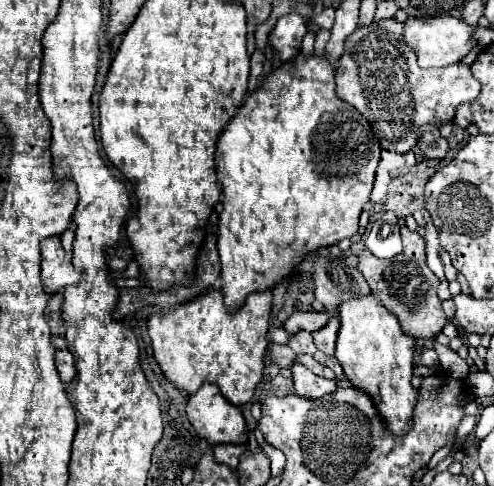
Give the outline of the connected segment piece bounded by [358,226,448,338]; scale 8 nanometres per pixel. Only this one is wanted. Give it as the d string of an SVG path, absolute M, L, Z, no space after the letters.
M404 226L402 242L404 242L404 252L400 256L396 256L394 260L380 260L372 252L364 250L358 256L358 260L360 260L358 270L364 274L366 282L370 284L370 290L378 298L378 302L400 320L400 326L408 336L434 338L448 322L448 318L442 310L442 302L436 296L436 288L438 288L440 280L426 264L426 252L424 252L424 242L422 242L420 234L410 232Z

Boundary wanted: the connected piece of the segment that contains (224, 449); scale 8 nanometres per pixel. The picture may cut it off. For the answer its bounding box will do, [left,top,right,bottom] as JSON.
[212,444,246,470]

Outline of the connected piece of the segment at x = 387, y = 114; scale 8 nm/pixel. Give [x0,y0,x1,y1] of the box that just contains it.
[336,18,478,152]

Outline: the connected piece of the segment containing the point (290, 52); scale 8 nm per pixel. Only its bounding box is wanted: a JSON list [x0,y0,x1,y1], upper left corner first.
[270,14,306,62]

